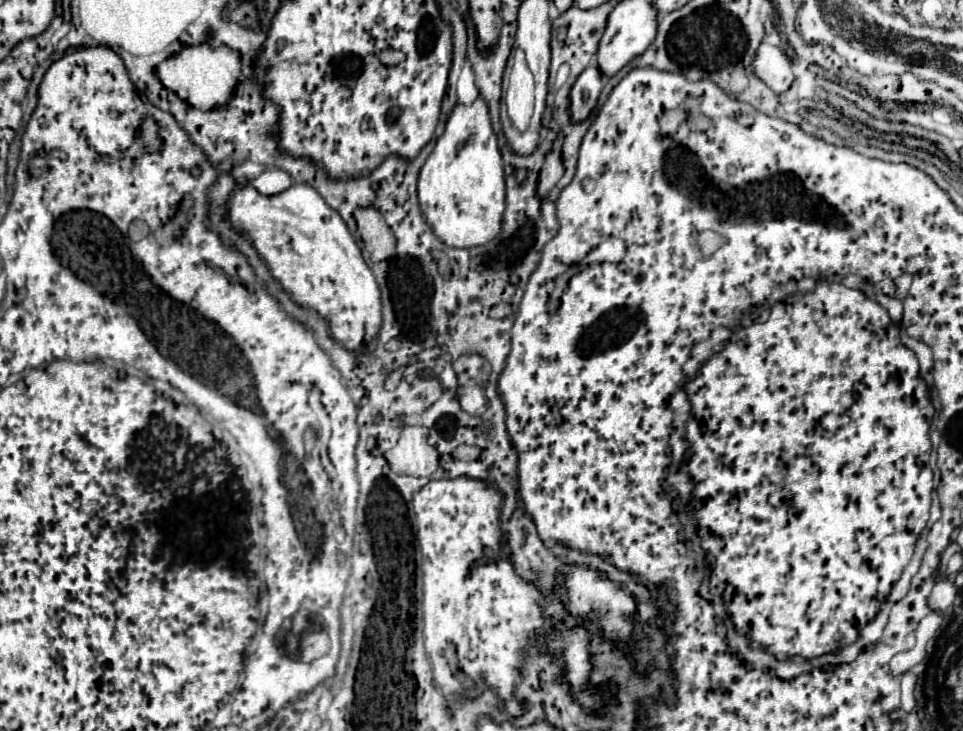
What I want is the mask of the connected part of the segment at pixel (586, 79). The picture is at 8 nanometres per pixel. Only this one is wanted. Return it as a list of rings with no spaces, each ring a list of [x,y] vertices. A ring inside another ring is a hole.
[[[590,64],[574,82],[572,92],[570,92],[570,116],[572,120],[580,122],[586,120],[588,114],[592,112],[592,108],[598,102],[600,90],[602,90],[602,74],[598,70],[598,66]]]

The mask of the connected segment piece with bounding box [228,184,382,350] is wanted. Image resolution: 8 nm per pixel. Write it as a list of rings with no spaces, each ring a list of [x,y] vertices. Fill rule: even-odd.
[[[294,184],[276,196],[264,196],[252,186],[238,188],[228,202],[228,220],[252,240],[254,248],[266,260],[280,286],[288,290],[298,304],[314,308],[318,316],[330,322],[332,338],[336,338],[344,348],[362,350],[374,340],[382,320],[378,284],[344,220],[322,200],[316,190],[312,190],[312,186]]]

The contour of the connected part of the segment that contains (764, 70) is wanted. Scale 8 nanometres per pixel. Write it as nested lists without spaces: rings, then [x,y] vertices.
[[[762,44],[754,58],[754,72],[776,94],[786,92],[794,82],[790,56],[776,46]]]

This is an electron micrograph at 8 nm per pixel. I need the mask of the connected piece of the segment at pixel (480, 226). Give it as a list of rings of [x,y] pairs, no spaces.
[[[478,96],[470,106],[458,104],[442,132],[442,136],[436,140],[436,148],[424,162],[420,170],[420,180],[418,180],[418,200],[420,200],[420,210],[426,216],[428,224],[432,226],[434,234],[452,248],[472,248],[472,246],[482,246],[488,244],[496,234],[500,234],[502,226],[502,216],[504,216],[504,198],[506,182],[504,182],[504,166],[502,166],[502,154],[498,150],[498,140],[490,124],[490,112],[488,104],[482,96]]]

